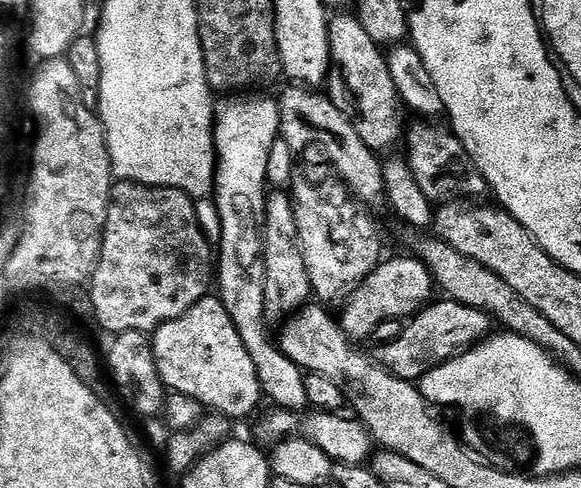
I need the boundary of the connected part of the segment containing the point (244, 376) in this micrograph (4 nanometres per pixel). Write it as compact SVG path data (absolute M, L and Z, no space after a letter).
M219 296L203 298L193 304L189 312L177 316L177 320L161 324L150 335L150 340L157 372L168 391L193 396L193 400L200 402L208 411L223 414L232 420L249 417L258 408L259 401L264 401L265 395L259 383L257 368L253 368L253 356L245 352L237 328L234 327L233 320Z

